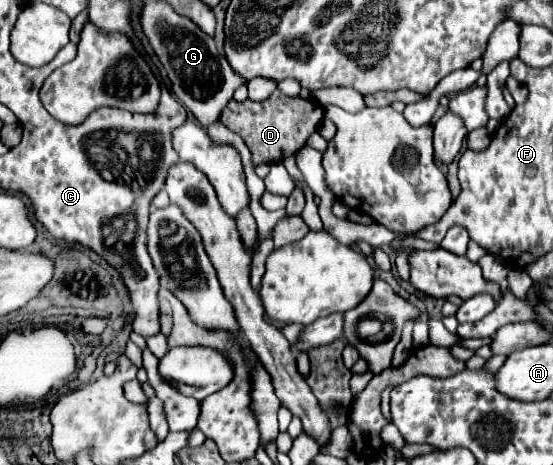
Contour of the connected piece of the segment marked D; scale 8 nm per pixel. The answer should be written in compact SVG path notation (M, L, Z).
M275 90L263 102L231 100L221 112L221 122L243 138L243 142L253 154L255 166L263 162L267 164L281 162L283 158L297 154L305 146L307 138L319 128L323 118L325 118L325 108L319 102L313 102L311 98L303 98L303 96L289 98L279 90Z

